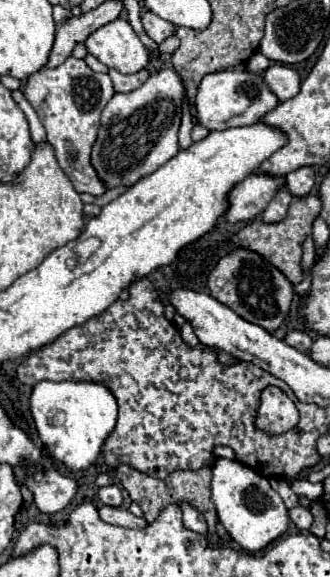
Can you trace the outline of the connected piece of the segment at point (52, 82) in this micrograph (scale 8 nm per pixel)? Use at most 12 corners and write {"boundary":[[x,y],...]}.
{"boundary":[[82,59],[28,77],[58,165],[78,193],[108,187],[90,161],[108,75]]}

